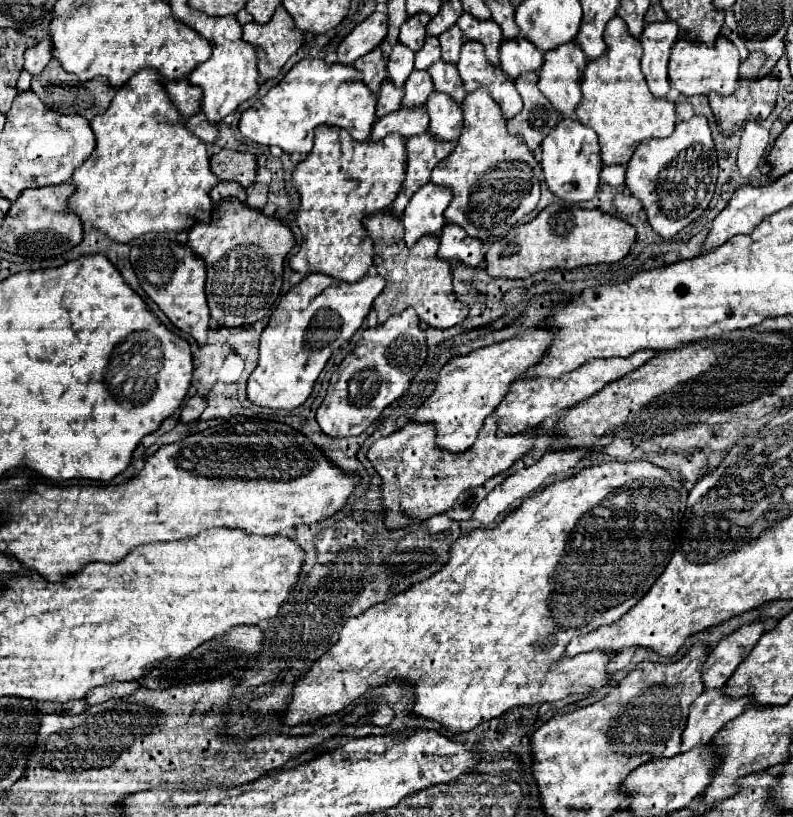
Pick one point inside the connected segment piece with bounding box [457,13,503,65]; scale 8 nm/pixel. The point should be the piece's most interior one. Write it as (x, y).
(486, 32)

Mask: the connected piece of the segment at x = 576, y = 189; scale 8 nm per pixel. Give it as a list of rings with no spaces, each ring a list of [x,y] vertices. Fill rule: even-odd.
[[[567,117],[559,121],[559,125],[543,139],[541,149],[541,167],[545,173],[545,183],[557,197],[565,201],[589,201],[595,197],[603,163],[599,157],[597,133],[591,127]]]

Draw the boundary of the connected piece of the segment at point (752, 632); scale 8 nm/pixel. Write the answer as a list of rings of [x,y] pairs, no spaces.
[[[753,621],[751,625],[743,625],[727,635],[715,649],[711,649],[701,671],[705,689],[723,689],[735,667],[739,667],[739,663],[749,655],[761,635],[763,621]]]

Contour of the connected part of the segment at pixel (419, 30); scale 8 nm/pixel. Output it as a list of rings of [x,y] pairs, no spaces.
[[[419,13],[413,15],[411,19],[407,19],[403,25],[401,25],[401,35],[399,35],[399,41],[403,41],[403,45],[407,45],[411,51],[419,51],[423,47],[423,41],[425,41],[425,25],[421,23],[419,19]]]

